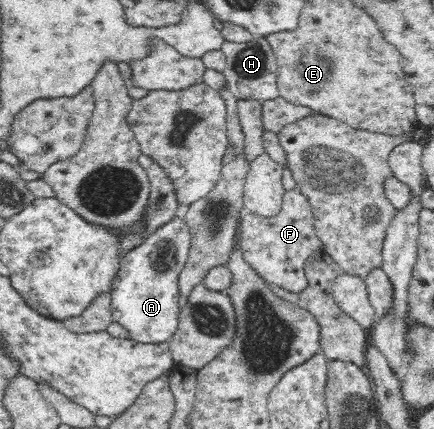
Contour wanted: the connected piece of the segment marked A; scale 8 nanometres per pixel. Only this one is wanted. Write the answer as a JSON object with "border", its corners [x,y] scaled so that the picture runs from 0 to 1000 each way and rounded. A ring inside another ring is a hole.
{"border":[[[415,506],[359,531],[323,571],[304,578],[276,606],[276,627],[258,653],[253,681],[260,748],[274,753],[295,774],[295,788],[329,802],[366,802],[385,797],[410,762],[417,723],[410,648],[426,620],[438,580],[435,529]]]}

